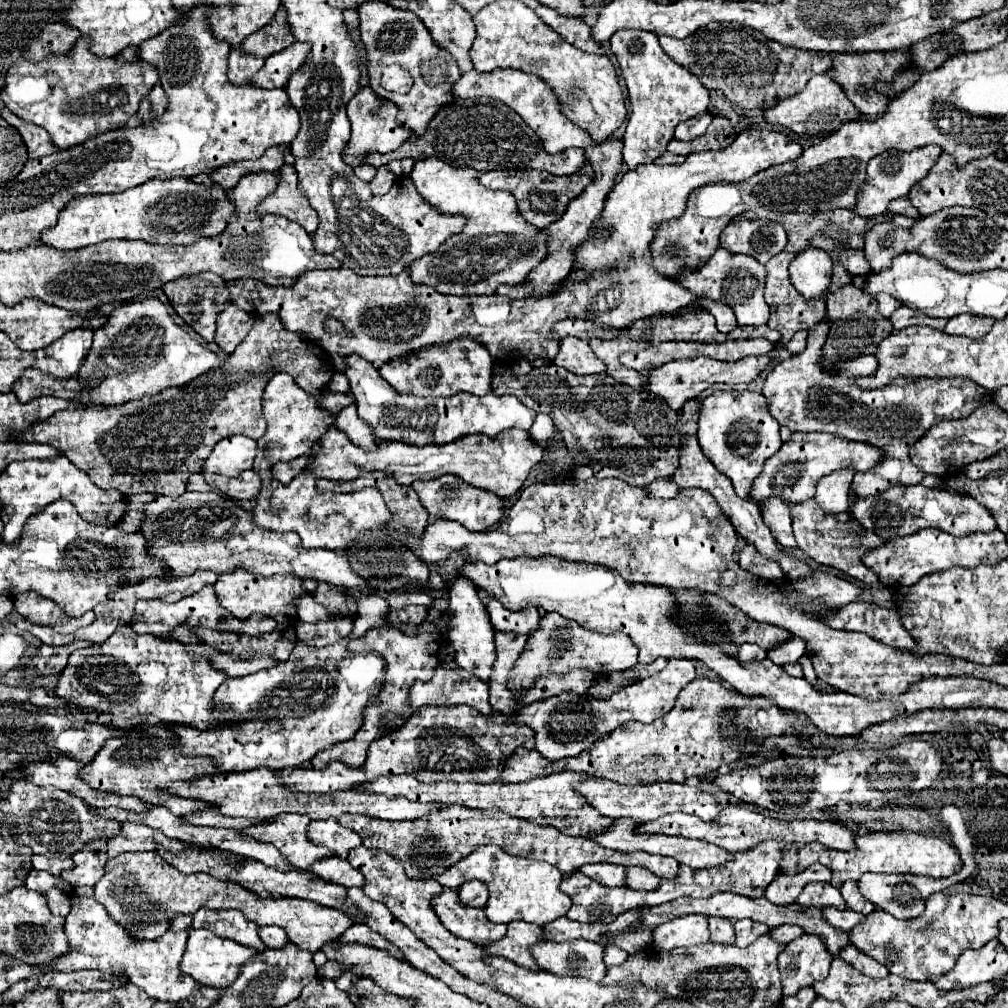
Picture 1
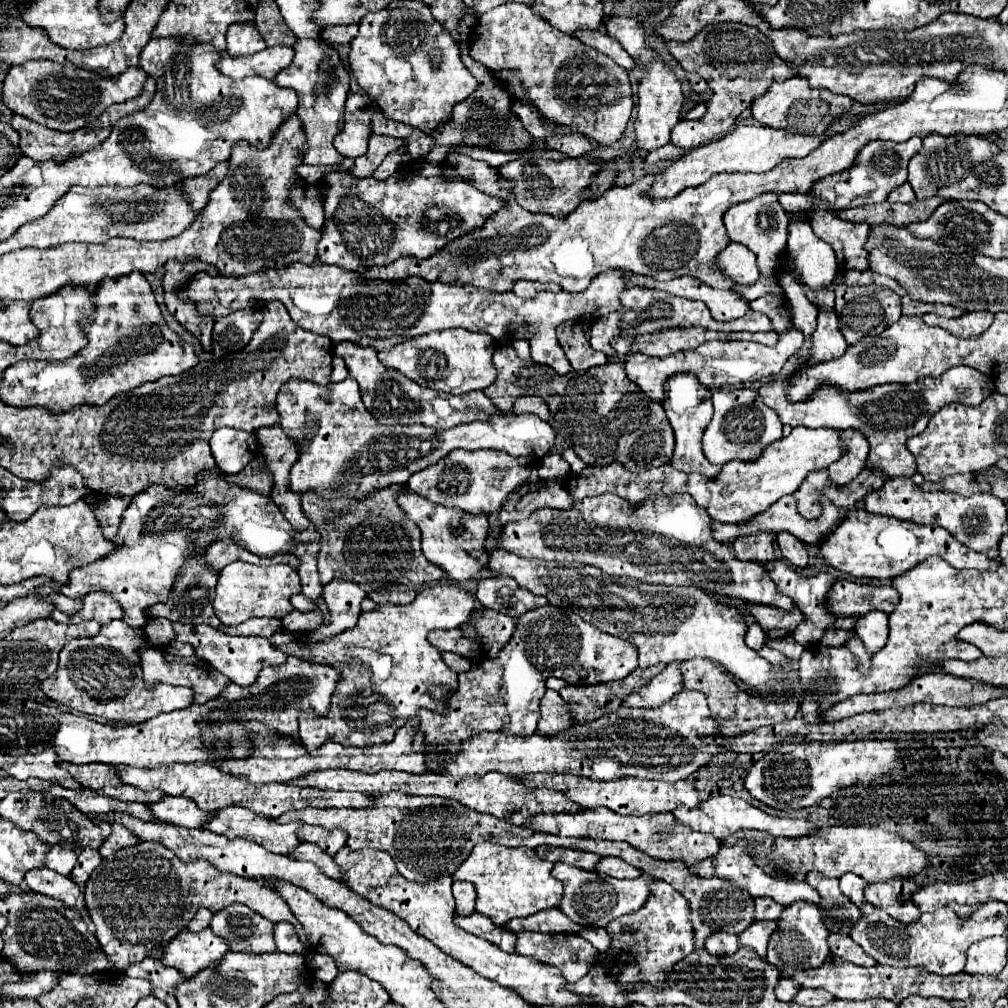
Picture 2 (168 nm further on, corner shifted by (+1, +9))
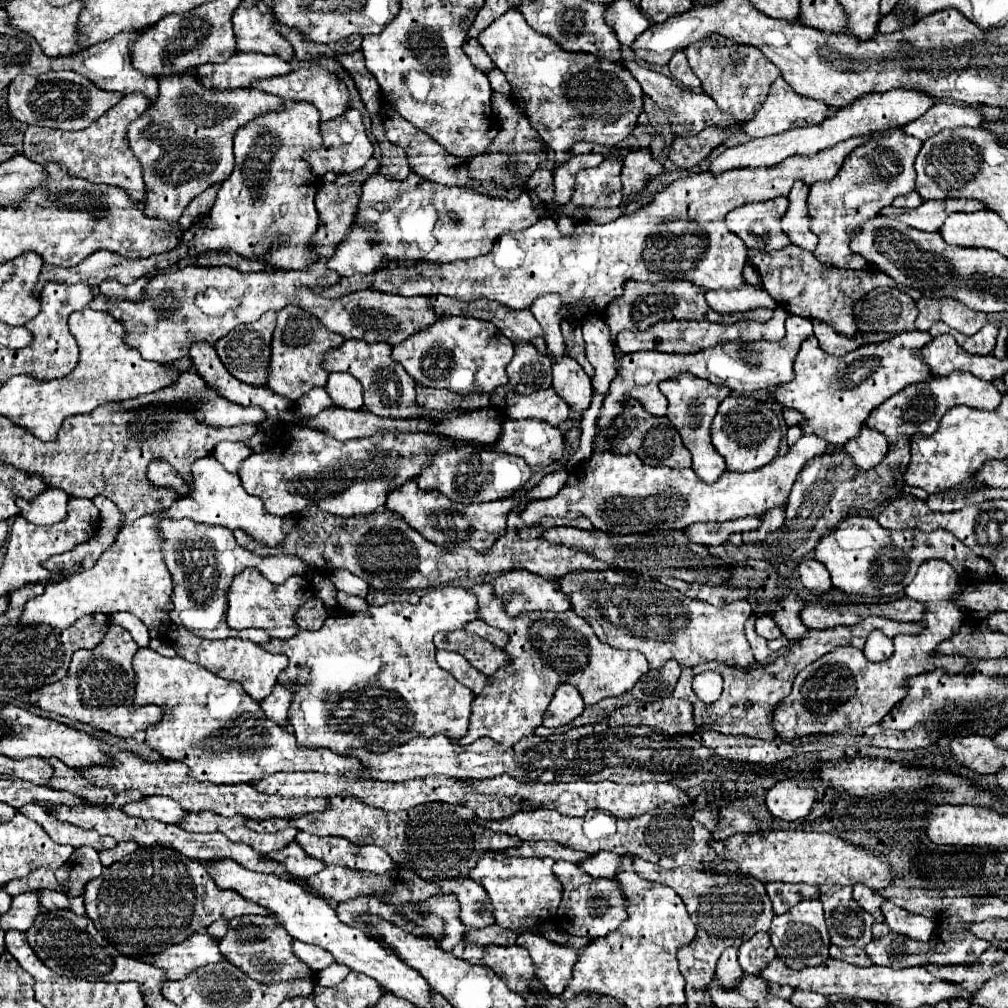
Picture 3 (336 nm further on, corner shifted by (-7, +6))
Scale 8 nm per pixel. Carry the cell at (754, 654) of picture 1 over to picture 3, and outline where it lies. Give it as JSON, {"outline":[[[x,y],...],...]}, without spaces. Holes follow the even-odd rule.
{"outline":[[[768,614],[766,616],[760,616],[756,620],[756,634],[762,636],[762,638],[766,638],[766,640],[774,640],[774,638],[780,638],[782,636],[780,628],[774,624],[774,620],[770,620]]]}

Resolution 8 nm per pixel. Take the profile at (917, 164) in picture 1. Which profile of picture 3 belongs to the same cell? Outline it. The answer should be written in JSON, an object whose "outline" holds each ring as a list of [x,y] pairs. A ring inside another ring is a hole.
{"outline":[[[902,130],[886,132],[880,138],[874,138],[860,148],[856,148],[842,164],[838,176],[830,182],[818,182],[810,186],[808,196],[808,212],[810,212],[810,228],[820,238],[814,256],[826,264],[834,264],[838,268],[860,270],[866,268],[868,262],[850,250],[850,242],[856,234],[860,222],[872,220],[880,208],[890,206],[896,196],[908,194],[914,190],[916,170],[914,158],[918,156],[922,142],[914,136],[904,134]]]}

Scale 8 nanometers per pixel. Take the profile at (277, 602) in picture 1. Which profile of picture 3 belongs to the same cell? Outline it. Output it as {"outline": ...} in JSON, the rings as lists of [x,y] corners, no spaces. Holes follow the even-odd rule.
{"outline":[[[246,568],[238,576],[234,576],[230,584],[226,622],[234,630],[266,628],[272,638],[292,638],[300,630],[294,620],[296,612],[310,596],[314,596],[314,586],[304,576],[290,576],[284,584],[272,584],[262,578],[258,570]]]}

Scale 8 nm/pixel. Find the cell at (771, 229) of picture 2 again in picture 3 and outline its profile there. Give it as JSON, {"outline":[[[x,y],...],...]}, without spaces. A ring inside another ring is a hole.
{"outline":[[[780,196],[766,202],[752,202],[732,210],[726,216],[726,226],[734,232],[748,250],[772,252],[790,244],[780,228],[780,218],[788,210],[788,198]]]}

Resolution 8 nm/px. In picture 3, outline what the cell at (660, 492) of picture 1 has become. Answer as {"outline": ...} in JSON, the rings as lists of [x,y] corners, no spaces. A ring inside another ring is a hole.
{"outline":[[[804,434],[786,454],[776,456],[770,464],[750,472],[726,470],[714,484],[698,480],[692,468],[652,468],[644,466],[634,454],[622,456],[600,452],[592,454],[582,466],[570,470],[566,486],[556,496],[528,504],[522,510],[522,520],[526,520],[526,524],[538,524],[542,516],[586,516],[598,530],[632,534],[648,530],[682,530],[694,522],[726,522],[744,516],[762,516],[770,508],[786,506],[788,494],[804,464],[834,448],[834,444],[828,444],[816,434]]]}

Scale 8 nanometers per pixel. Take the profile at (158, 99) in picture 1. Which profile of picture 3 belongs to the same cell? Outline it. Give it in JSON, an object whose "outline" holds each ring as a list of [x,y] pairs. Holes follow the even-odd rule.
{"outline":[[[142,92],[126,94],[118,106],[110,108],[102,118],[98,118],[92,126],[80,132],[62,132],[54,128],[40,128],[28,126],[24,132],[24,156],[32,162],[46,166],[46,164],[60,164],[68,170],[70,176],[84,178],[88,182],[102,182],[124,188],[130,198],[142,200],[144,198],[144,182],[142,182],[142,168],[126,142],[126,128],[132,120],[136,120],[146,108],[150,106],[150,98]]]}

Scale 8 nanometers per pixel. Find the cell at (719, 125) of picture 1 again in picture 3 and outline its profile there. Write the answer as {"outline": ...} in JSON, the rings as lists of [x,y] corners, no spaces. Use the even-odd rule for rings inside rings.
{"outline":[[[712,36],[698,46],[688,46],[684,54],[694,74],[702,80],[702,90],[712,96],[718,108],[724,114],[730,114],[738,124],[748,122],[758,112],[768,96],[772,82],[782,76],[782,72],[764,56],[760,48],[738,44],[720,36]]]}

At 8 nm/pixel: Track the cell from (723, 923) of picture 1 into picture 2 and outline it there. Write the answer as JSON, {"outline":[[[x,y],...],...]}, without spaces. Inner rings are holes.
{"outline":[[[712,933],[708,939],[706,939],[706,951],[710,955],[718,955],[718,957],[724,957],[724,955],[730,955],[730,953],[736,953],[736,949],[740,947],[738,945],[738,937],[736,935],[730,935],[730,933]]]}

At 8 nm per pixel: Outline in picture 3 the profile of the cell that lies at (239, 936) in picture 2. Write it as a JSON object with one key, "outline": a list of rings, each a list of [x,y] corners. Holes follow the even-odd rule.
{"outline":[[[236,916],[230,920],[226,936],[220,940],[220,950],[232,964],[242,968],[242,972],[248,972],[250,978],[272,984],[278,980],[290,980],[290,976],[298,976],[298,972],[308,972],[306,964],[294,956],[290,940],[292,936],[276,922],[274,916],[264,916],[260,922],[244,922],[244,918]]]}

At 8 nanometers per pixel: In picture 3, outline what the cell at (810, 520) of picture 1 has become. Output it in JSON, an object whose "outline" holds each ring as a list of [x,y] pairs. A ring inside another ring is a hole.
{"outline":[[[750,516],[750,518],[738,518],[738,520],[730,520],[730,522],[706,522],[706,524],[692,524],[686,528],[686,534],[696,540],[698,544],[706,544],[706,546],[720,546],[726,544],[730,534],[736,532],[750,532],[756,530],[762,524],[760,516]]]}

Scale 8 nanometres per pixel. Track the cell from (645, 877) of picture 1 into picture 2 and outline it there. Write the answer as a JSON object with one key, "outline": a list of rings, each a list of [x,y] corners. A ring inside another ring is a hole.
{"outline":[[[602,857],[602,861],[598,861],[594,871],[616,877],[616,879],[636,879],[636,877],[642,875],[640,869],[628,865],[626,861],[618,859],[618,857]]]}

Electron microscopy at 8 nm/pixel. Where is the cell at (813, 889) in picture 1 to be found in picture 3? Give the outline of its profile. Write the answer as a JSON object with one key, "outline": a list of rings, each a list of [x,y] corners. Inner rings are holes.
{"outline":[[[834,886],[834,892],[820,894],[824,904],[826,926],[836,946],[864,948],[872,940],[874,918],[856,904],[852,898],[852,886]]]}

